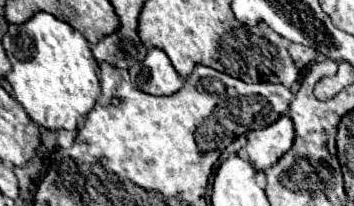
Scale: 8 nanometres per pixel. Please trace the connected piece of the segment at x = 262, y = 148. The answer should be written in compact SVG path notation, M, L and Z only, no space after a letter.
M283 114L275 124L247 134L247 160L255 170L271 168L293 146L293 122Z

